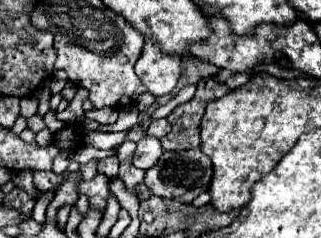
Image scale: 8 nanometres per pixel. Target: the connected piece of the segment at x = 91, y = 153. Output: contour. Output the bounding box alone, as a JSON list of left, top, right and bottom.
[73,146,116,164]

